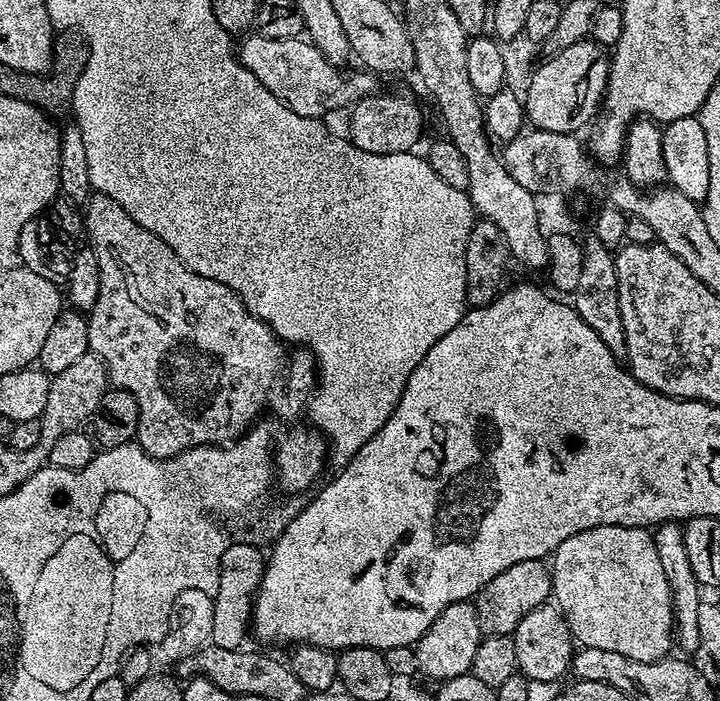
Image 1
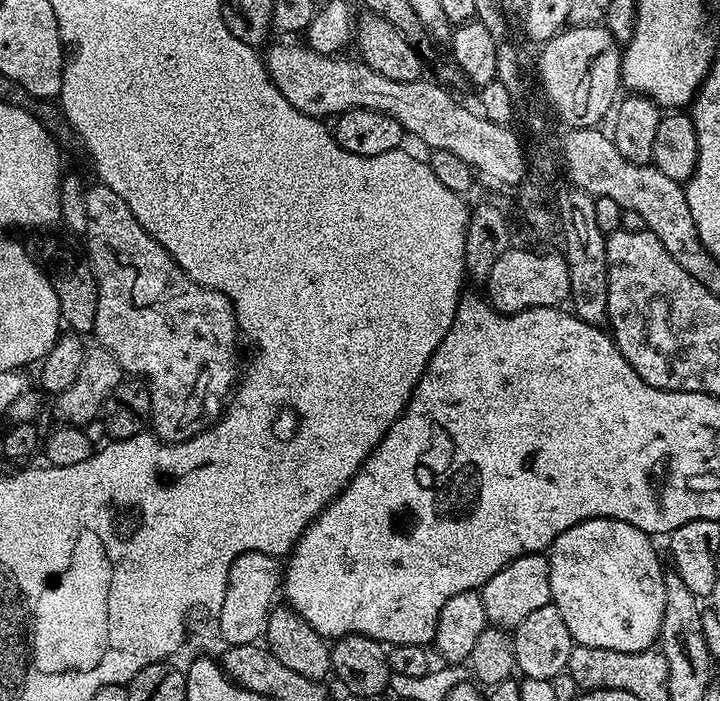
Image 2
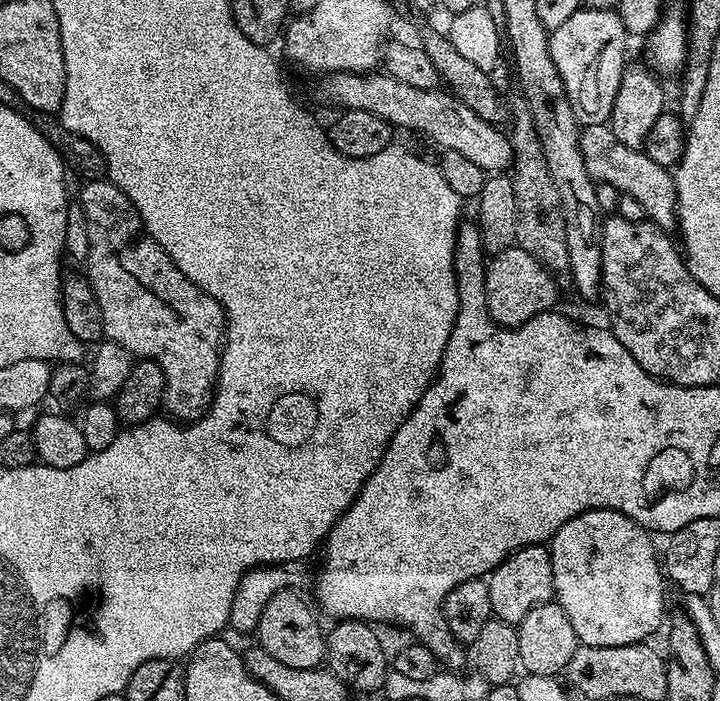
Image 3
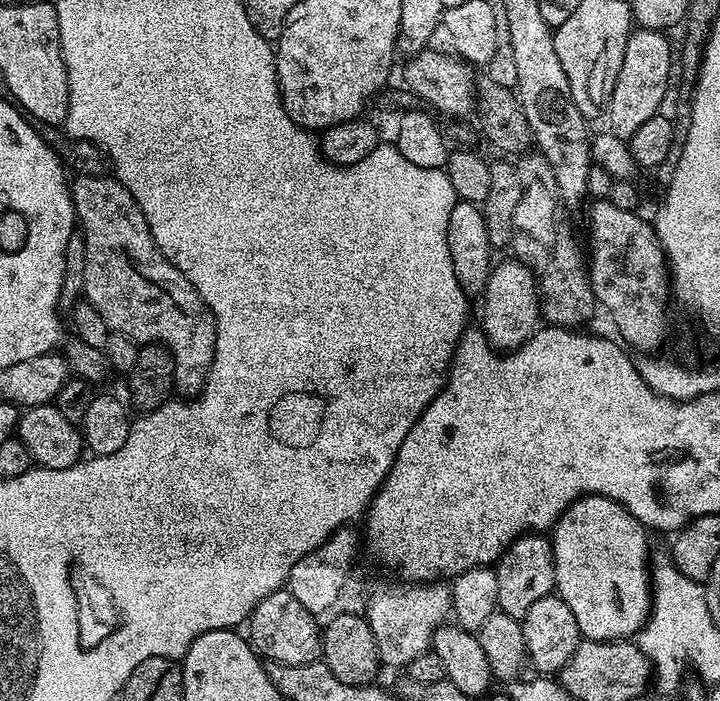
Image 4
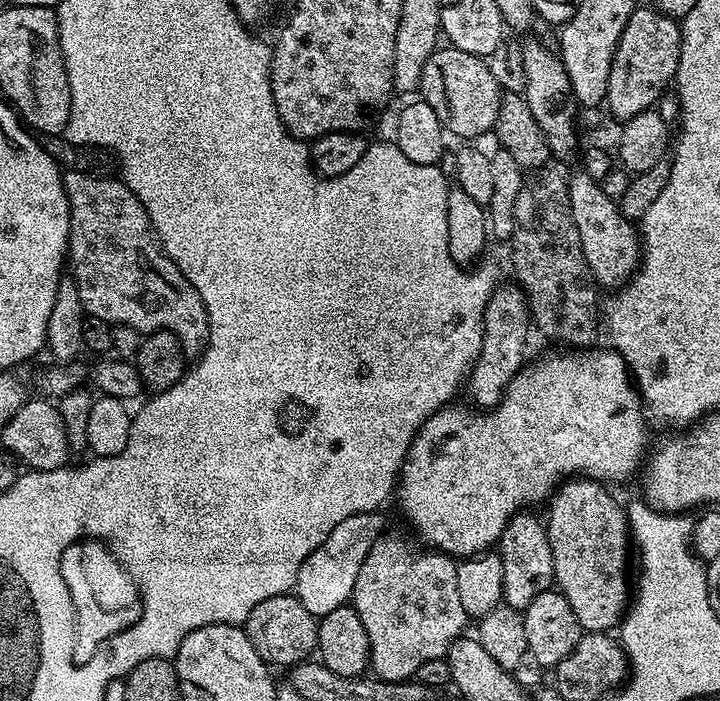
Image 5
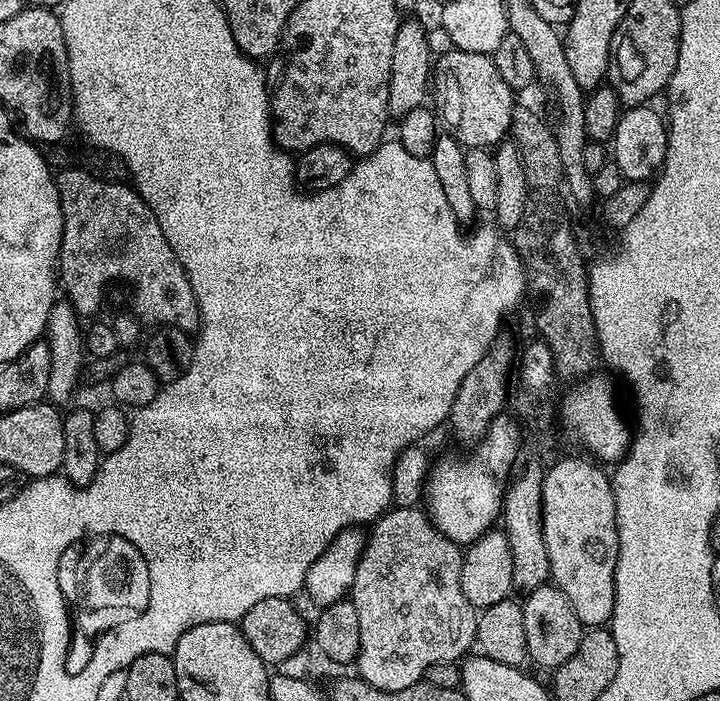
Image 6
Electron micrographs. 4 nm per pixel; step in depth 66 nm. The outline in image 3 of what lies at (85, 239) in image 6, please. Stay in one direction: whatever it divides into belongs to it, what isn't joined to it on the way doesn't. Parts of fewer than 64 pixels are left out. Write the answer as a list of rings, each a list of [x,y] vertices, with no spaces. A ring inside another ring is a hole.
[[[107,178],[99,180],[90,180],[81,183],[80,196],[78,203],[82,206],[82,214],[86,214],[86,234],[90,234],[90,250],[86,261],[86,279],[92,285],[92,289],[96,292],[98,298],[98,306],[102,310],[102,322],[104,323],[104,335],[109,341],[117,343],[131,353],[133,357],[143,358],[146,360],[155,360],[161,367],[162,374],[165,375],[165,388],[163,394],[162,408],[169,417],[175,418],[180,422],[191,422],[200,419],[205,412],[208,411],[208,405],[212,402],[214,389],[218,383],[218,373],[220,370],[220,349],[224,338],[224,329],[226,327],[226,317],[224,315],[224,307],[222,307],[216,299],[210,294],[206,294],[198,286],[194,286],[182,274],[182,270],[178,270],[178,266],[174,266],[174,262],[170,259],[164,248],[158,246],[158,242],[154,242],[151,236],[145,234],[144,223],[140,221],[140,215],[135,206],[130,202],[130,198],[122,190],[118,190],[118,186],[113,184]]]

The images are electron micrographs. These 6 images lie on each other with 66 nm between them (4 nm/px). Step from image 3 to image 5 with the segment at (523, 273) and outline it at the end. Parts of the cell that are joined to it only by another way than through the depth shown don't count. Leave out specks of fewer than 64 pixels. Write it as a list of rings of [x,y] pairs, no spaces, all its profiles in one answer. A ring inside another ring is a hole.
[[[497,287],[484,308],[484,333],[480,354],[466,377],[466,392],[468,388],[468,396],[477,409],[487,410],[496,407],[504,397],[508,383],[519,374],[526,360],[524,343],[528,340],[528,328],[530,332],[528,297],[525,296],[523,288]]]

